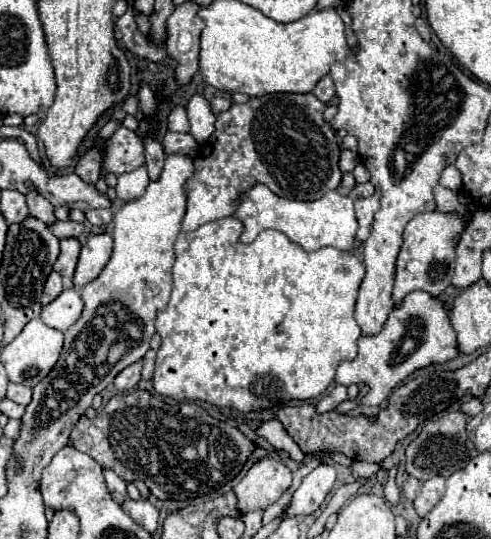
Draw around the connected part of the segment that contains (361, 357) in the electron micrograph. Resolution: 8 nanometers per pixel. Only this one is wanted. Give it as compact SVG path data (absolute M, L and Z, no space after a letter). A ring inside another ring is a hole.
M413 291L401 305L391 311L379 335L359 339L357 357L353 361L339 363L335 383L346 386L348 381L365 381L371 389L361 398L360 403L365 406L381 406L389 391L415 369L427 367L431 363L445 363L449 359L455 359L457 355L455 333L449 325L447 309L443 307L443 303L429 293Z

